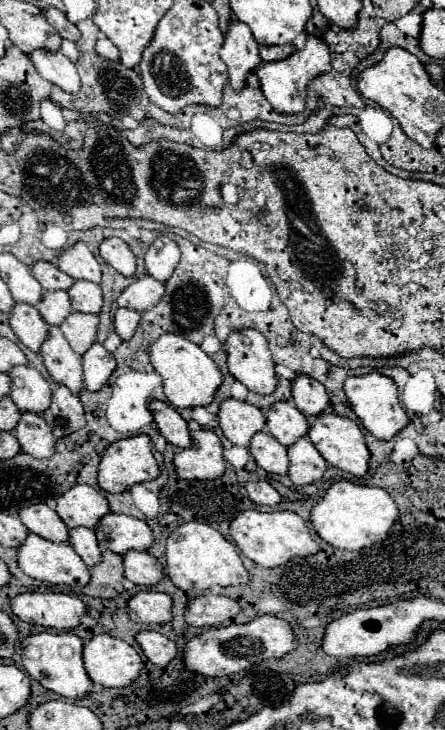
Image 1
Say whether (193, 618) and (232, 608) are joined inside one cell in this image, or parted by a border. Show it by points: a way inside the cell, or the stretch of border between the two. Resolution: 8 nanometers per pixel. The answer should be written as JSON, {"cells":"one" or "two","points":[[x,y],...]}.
{"cells":"one","points":[[214,617]]}

